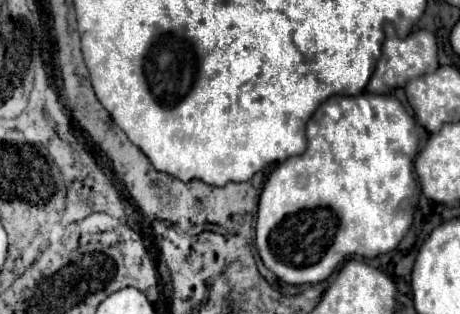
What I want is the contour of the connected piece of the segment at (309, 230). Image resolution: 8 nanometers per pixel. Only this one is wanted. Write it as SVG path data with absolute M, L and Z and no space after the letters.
M334 95L326 99L310 117L306 125L306 137L308 137L308 149L302 155L290 157L284 163L280 163L270 177L264 183L264 189L260 193L260 205L258 205L258 215L256 215L256 249L264 265L284 283L290 285L304 285L304 283L320 283L332 275L336 267L340 267L344 261L352 259L354 253L358 257L378 257L384 253L390 253L398 247L398 243L404 239L408 233L416 207L418 207L418 193L416 193L416 181L412 177L412 165L414 157L418 153L418 135L414 127L414 119L404 111L400 101L392 95L354 95L354 97L344 97L344 95Z

